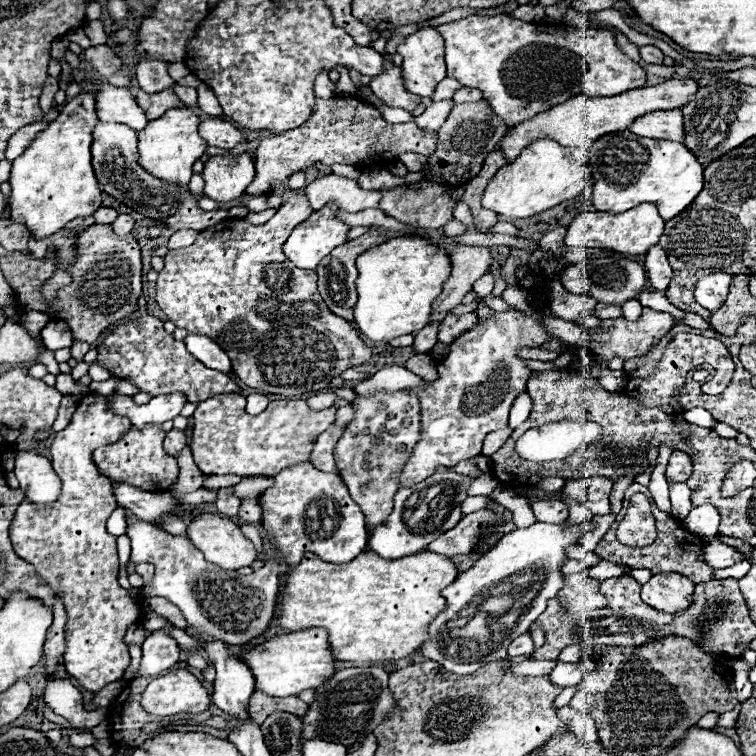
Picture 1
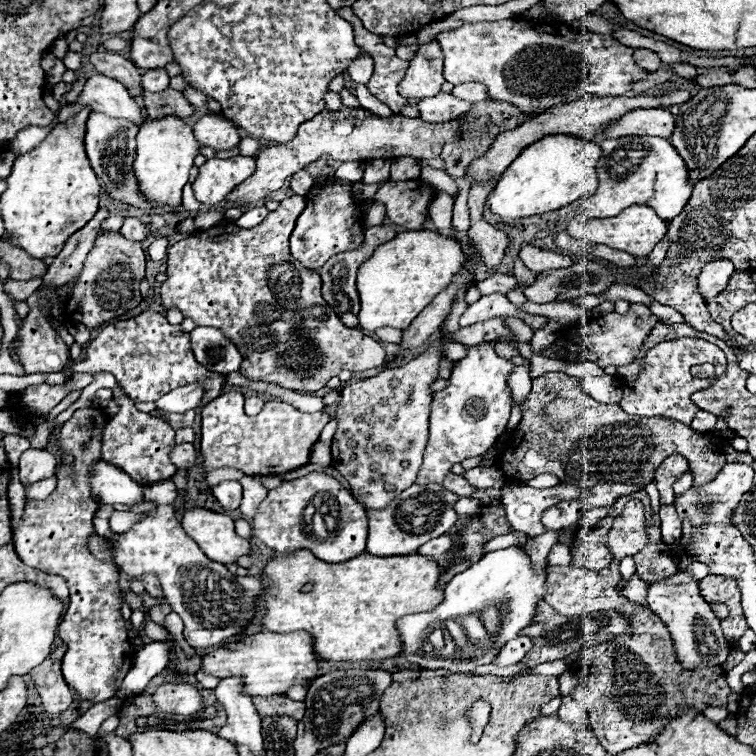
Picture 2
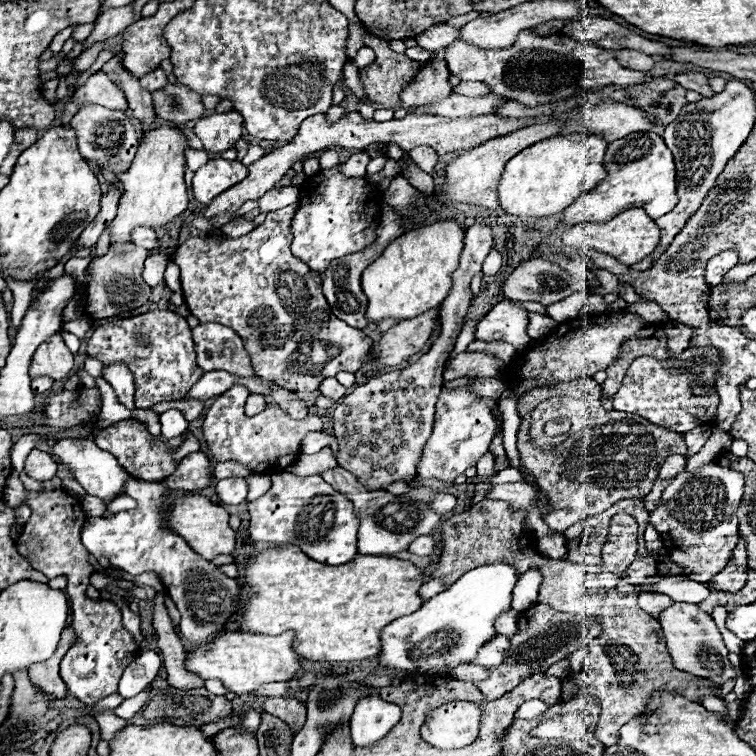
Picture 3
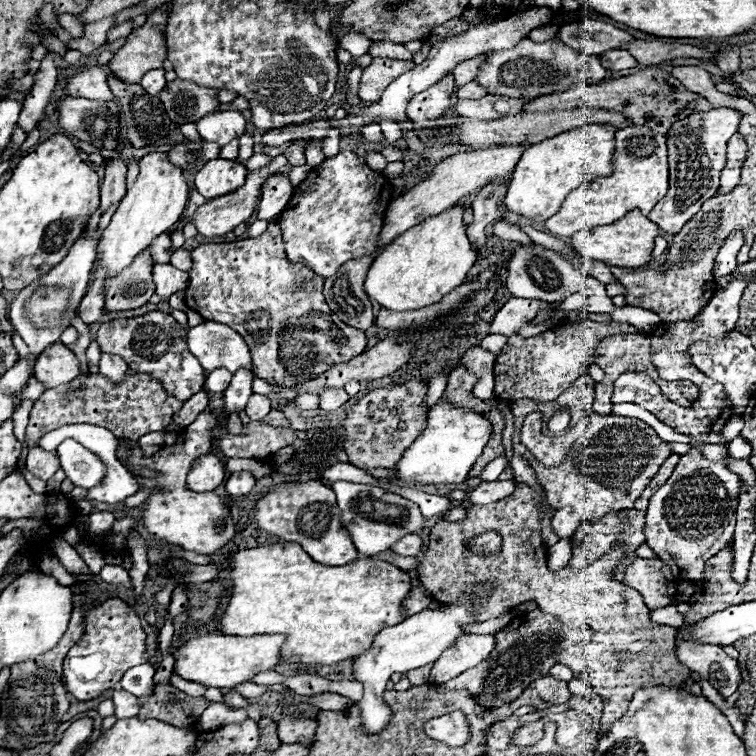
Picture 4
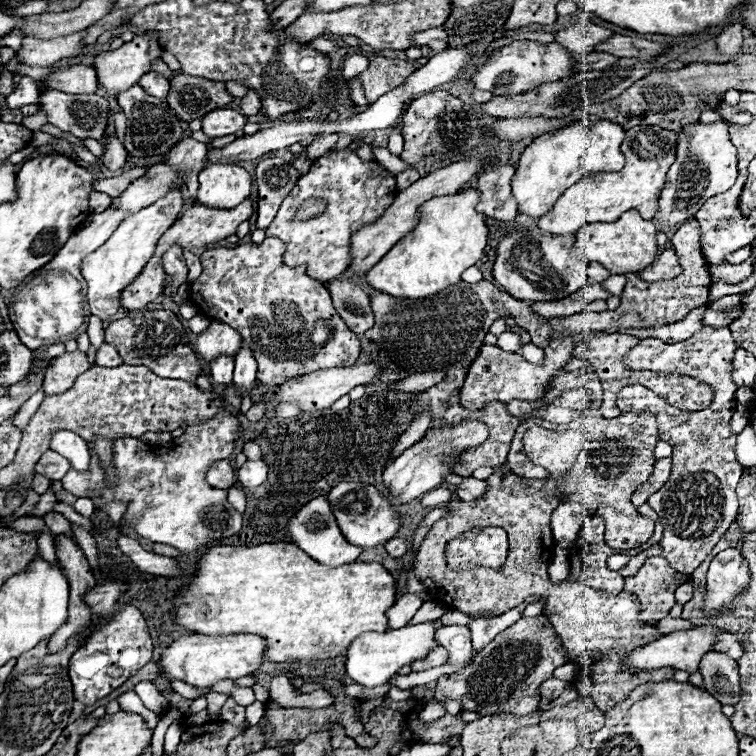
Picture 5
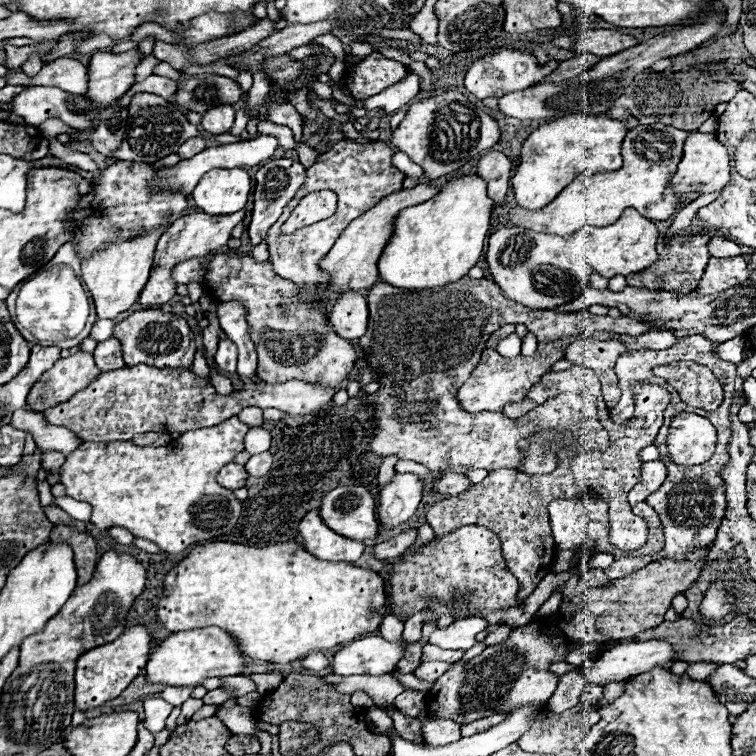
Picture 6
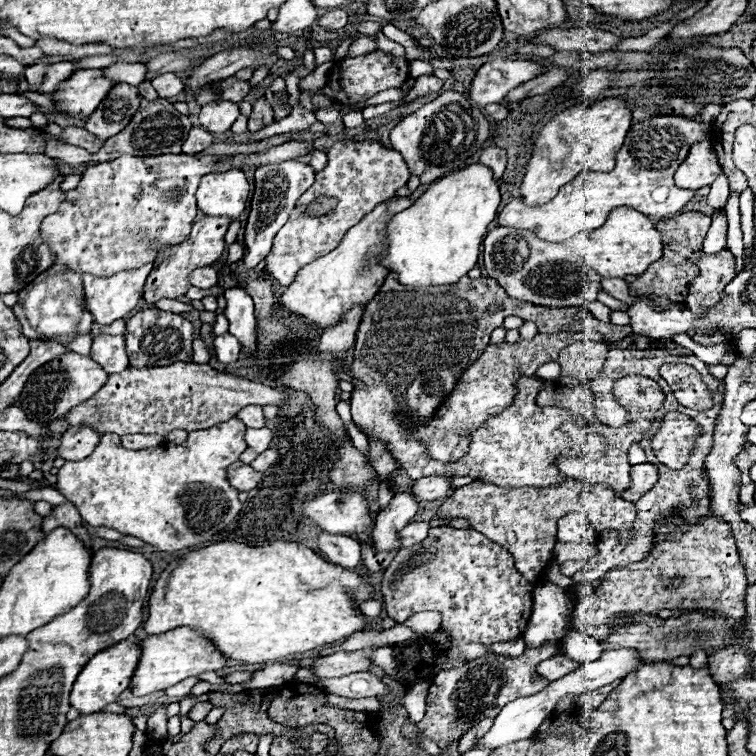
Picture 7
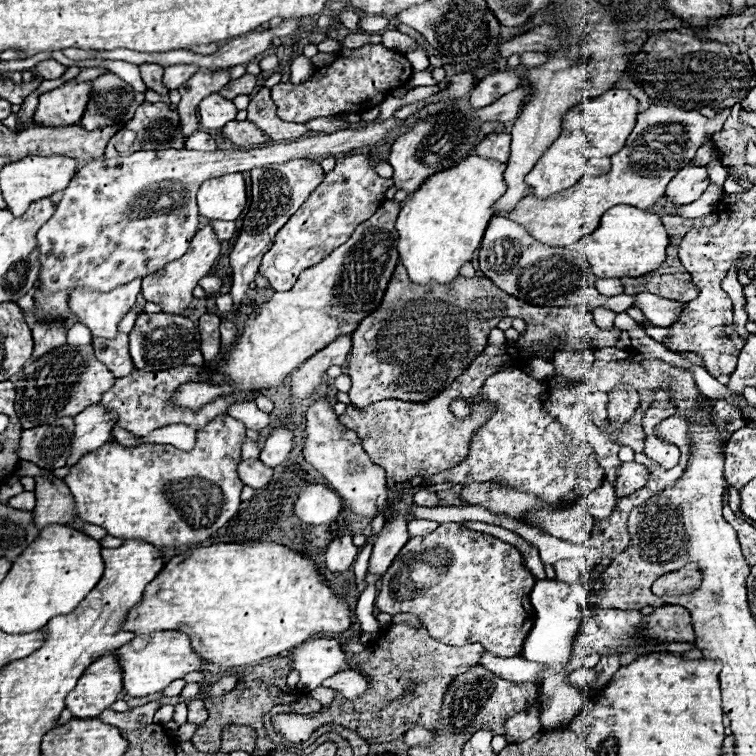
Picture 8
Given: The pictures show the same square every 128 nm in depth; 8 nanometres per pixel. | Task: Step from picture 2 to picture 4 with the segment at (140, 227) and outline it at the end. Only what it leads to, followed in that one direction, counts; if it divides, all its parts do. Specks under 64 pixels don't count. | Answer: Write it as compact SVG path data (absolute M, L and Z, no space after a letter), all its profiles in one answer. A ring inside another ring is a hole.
M162 234L158 236L150 246L148 246L148 252L152 254L152 258L160 264L170 264L170 256L172 256L172 240L168 234Z

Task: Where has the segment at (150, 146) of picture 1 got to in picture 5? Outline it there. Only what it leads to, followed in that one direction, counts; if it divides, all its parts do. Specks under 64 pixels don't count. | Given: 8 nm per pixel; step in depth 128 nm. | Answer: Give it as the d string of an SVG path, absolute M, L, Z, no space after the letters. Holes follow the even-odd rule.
M176 190L170 192L166 198L150 204L148 208L142 208L136 214L130 214L116 228L116 232L110 236L110 240L106 240L106 244L102 244L102 248L96 248L90 256L86 256L86 260L82 262L82 276L88 282L86 298L88 298L90 312L94 316L108 318L108 316L114 316L120 312L122 290L126 288L126 284L130 284L130 280L134 280L134 276L138 276L138 272L142 272L144 264L154 254L158 238L178 220L182 206L184 206L182 192L176 192Z

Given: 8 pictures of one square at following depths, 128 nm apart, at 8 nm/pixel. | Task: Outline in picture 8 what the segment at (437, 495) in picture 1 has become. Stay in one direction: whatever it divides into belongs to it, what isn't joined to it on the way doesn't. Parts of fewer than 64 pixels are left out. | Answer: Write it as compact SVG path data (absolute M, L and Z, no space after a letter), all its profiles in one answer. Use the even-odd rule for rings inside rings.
M310 484L294 502L294 514L306 524L326 524L342 512L342 498L326 484Z

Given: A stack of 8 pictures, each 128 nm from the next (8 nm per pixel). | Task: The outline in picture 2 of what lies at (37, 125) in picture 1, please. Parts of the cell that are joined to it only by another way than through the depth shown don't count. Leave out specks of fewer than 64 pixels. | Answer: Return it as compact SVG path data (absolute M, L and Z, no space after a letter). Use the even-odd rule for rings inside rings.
M94 74L88 78L82 94L76 102L68 102L58 110L58 122L66 122L70 116L76 116L78 110L92 108L96 112L104 112L112 118L126 118L134 124L142 124L144 118L140 114L138 102L128 94L128 90L102 74ZM30 126L26 130L20 130L18 136L10 142L10 152L14 154L22 154L22 152L28 152L32 148L36 148L50 132L50 126L46 128L38 128L38 126Z

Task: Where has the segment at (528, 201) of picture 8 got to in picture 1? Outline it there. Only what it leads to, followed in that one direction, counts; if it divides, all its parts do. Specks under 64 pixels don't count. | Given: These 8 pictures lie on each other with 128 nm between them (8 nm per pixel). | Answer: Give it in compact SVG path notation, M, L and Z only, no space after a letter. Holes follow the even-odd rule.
M626 130L600 136L588 152L594 172L592 204L600 212L618 214L650 202L656 204L664 220L670 220L688 208L702 190L702 166L680 142L640 138Z

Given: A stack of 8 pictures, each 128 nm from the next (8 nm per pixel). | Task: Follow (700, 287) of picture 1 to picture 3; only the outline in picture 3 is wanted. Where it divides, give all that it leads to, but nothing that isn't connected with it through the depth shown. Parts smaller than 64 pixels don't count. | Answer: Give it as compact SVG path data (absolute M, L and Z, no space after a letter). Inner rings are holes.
M726 250L726 252L722 252L722 254L718 254L718 256L714 256L710 262L708 262L708 266L706 266L706 284L710 284L710 286L718 286L720 282L722 282L722 276L730 270L730 268L734 268L738 264L738 252L734 252L734 250Z

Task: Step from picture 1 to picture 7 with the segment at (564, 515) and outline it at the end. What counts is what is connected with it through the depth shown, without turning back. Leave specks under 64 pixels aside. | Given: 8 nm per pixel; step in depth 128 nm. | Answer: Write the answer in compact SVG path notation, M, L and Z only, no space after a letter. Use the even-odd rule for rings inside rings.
M570 512L558 520L558 540L560 542L586 542L594 544L598 534L594 532L594 526L590 520L586 520L586 514L582 512Z

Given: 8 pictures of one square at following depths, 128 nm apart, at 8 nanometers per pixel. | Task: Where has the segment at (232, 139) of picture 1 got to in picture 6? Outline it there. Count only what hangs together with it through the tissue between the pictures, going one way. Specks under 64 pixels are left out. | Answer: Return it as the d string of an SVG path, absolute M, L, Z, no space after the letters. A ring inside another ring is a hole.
M222 104L218 108L210 108L210 112L202 114L202 128L212 134L226 134L234 124L234 108Z

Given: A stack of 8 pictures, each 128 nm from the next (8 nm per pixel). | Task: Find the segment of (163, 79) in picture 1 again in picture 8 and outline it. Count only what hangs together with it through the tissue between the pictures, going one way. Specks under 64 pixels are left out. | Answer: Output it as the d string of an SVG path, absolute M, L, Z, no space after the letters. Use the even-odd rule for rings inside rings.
M196 64L168 66L164 70L164 86L168 90L176 90L180 84L184 84L186 80L190 80L190 76L194 76L194 72L196 72Z

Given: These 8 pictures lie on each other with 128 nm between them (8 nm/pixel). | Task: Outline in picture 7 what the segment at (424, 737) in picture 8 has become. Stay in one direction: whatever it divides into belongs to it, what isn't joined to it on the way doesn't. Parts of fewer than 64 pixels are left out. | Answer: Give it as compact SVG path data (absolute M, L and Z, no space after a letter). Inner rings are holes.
M418 682L408 694L402 696L402 706L408 712L408 718L418 724L424 716L426 710L426 694L428 694L428 686L430 682Z

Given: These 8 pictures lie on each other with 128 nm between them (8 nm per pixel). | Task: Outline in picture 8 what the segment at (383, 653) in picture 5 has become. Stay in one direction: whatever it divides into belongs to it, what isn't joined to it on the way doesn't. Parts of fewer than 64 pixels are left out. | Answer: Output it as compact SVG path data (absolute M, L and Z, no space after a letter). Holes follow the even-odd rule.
M310 636L306 644L290 650L292 670L300 674L298 690L312 692L326 678L334 676L342 668L350 668L346 654L342 654L340 644L328 636Z

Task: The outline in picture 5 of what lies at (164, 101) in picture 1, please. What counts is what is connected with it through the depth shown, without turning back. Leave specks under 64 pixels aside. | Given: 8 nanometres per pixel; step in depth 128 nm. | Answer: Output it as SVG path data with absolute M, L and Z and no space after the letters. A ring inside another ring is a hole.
M176 76L170 80L170 84L172 88L166 102L184 122L202 120L208 112L224 108L234 100L228 94L226 84L214 84L214 80Z

